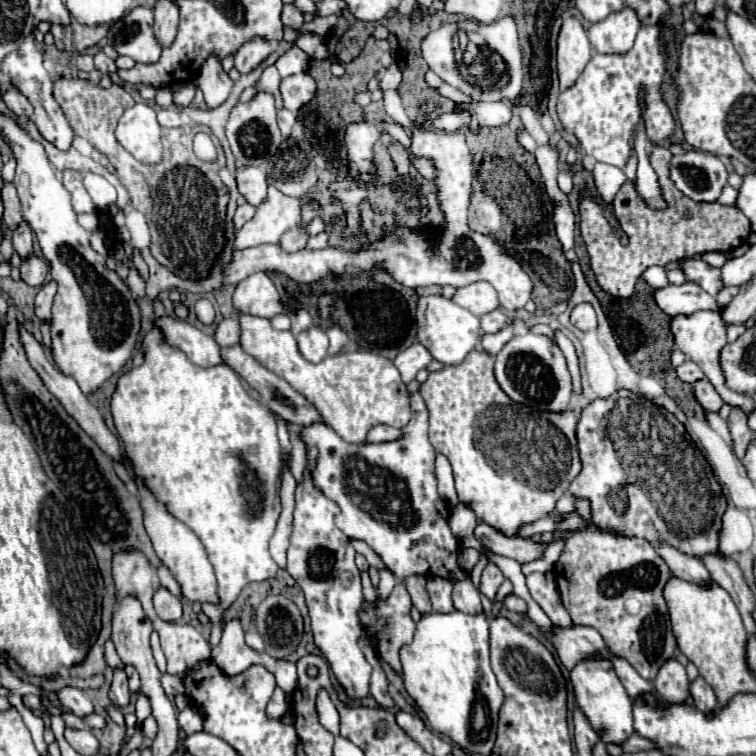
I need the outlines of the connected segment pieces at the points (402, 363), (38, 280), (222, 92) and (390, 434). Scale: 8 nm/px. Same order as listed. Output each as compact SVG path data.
M413 343L409 345L409 349L403 349L401 353L397 353L393 363L399 369L403 383L409 383L415 379L419 369L425 369L431 363L431 359L433 359L431 353L421 343Z
M29 255L27 259L21 261L19 265L19 271L21 271L21 279L31 285L31 287L41 287L47 273L49 273L49 263L43 259L43 257L37 257L37 255Z
M217 57L205 59L205 65L201 65L199 75L195 77L195 83L203 91L207 107L221 105L229 97L233 87L231 77L223 71L223 65L221 61L217 61Z
M375 425L369 433L367 433L367 441L369 443L383 443L383 441L393 441L401 435L399 429L389 427L389 425Z

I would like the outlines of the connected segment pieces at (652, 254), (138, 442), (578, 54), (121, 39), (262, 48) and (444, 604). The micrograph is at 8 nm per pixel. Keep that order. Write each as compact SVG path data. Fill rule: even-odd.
M655 145L647 151L647 157L659 177L659 187L667 201L667 207L663 209L649 207L649 203L637 193L635 179L627 181L617 193L617 219L621 223L621 229L629 235L629 241L639 241L639 243L629 243L623 247L613 227L605 219L605 209L591 195L579 197L579 217L581 217L579 225L581 225L581 237L591 257L591 269L595 273L599 287L607 295L617 299L631 297L637 279L651 265L665 267L671 261L693 257L695 253L703 255L707 251L731 253L751 233L749 219L737 207L727 207L719 203L701 205L699 201L689 201L689 197L685 197L685 193L681 193L673 185L673 181L669 179L669 159L671 159L669 149Z
M151 329L143 343L141 343L141 353L143 353L143 365L141 367L133 367L131 371L123 373L117 381L117 387L113 391L113 397L111 397L111 413L113 413L113 421L115 421L115 427L117 427L117 433L123 441L123 447L125 447L125 453L127 457L131 459L131 463L135 463L135 473L141 475L147 483L147 487L151 489L151 493L167 503L169 511L181 519L183 523L187 523L195 535L201 539L201 543L205 545L207 549L207 555L209 555L209 561L213 563L213 569L215 569L215 577L217 577L217 595L219 595L219 603L203 603L203 613L209 617L209 623L211 623L211 647L217 645L217 641L221 639L221 627L223 627L223 613L231 607L231 603L237 599L237 595L241 593L241 589L251 583L251 581L265 581L265 579L271 579L277 575L279 567L275 565L275 561L271 559L269 555L269 539L277 527L277 517L281 515L281 503L279 503L279 483L281 483L281 445L279 445L279 439L277 439L277 425L275 425L275 419L273 419L273 413L261 403L257 401L255 397L251 397L247 393L247 389L243 387L241 379L225 365L215 365L215 367L197 367L193 365L183 351L177 351L173 347L169 347L163 339L163 335L157 331L157 329Z
M565 15L557 37L557 75L561 91L571 87L591 59L591 43L579 19Z
M137 7L127 13L121 21L109 27L107 43L119 55L127 55L135 63L157 63L161 57L161 43L153 33L153 11Z
M253 37L253 41L247 41L245 45L241 45L241 49L237 49L235 55L235 67L241 73L249 73L251 69L255 69L271 51L275 51L275 45L271 41L265 41L263 37Z
M431 577L427 581L427 593L431 597L431 603L433 603L433 611L439 611L439 613L449 613L453 611L453 603L451 603L451 589L453 585L447 581L447 579L441 579L441 577Z

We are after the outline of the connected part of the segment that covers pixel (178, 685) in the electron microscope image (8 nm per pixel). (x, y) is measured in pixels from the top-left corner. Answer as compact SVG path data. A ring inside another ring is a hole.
M169 673L161 675L161 687L165 689L167 695L183 693L183 683L181 681L181 677L177 677L177 675L169 675Z

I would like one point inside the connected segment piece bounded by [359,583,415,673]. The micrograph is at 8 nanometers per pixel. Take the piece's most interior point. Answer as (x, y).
(389, 622)

